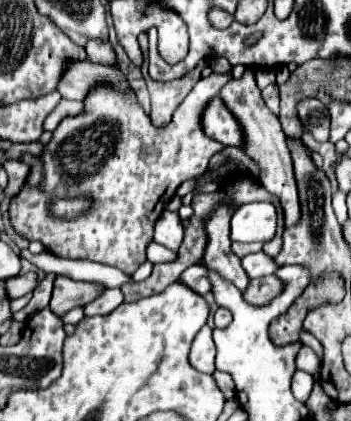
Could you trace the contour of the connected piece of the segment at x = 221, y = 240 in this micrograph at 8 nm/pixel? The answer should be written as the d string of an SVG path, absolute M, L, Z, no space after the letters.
M216 211L212 219L208 219L208 251L204 253L204 263L214 269L222 279L236 285L240 291L246 291L250 279L242 269L240 259L232 253L228 239L230 227L230 211Z

